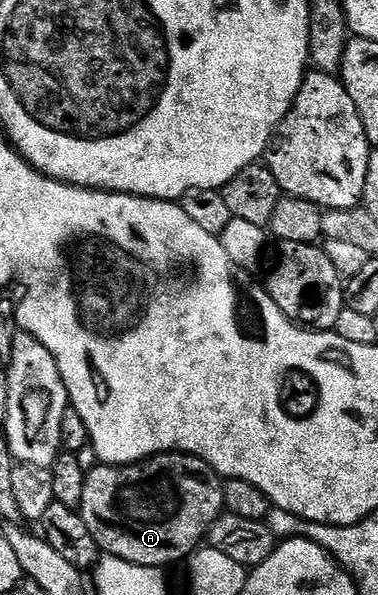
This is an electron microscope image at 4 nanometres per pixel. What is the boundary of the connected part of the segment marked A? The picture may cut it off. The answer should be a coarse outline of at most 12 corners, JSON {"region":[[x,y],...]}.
{"region":[[202,458],[97,463],[78,511],[101,553],[187,561],[225,511]]}

